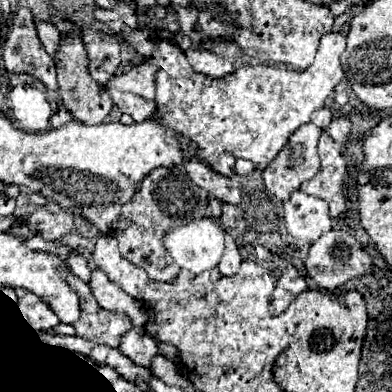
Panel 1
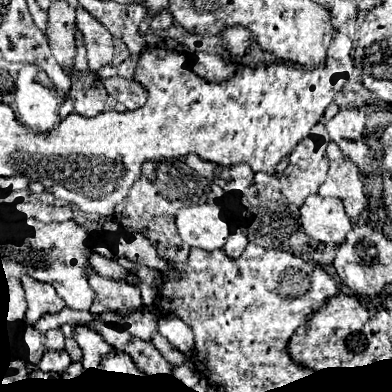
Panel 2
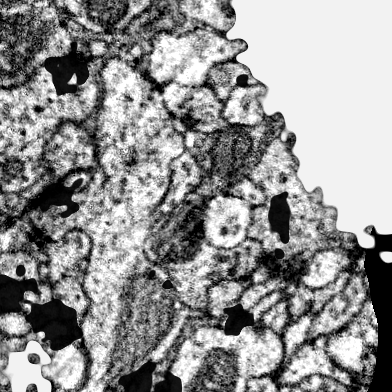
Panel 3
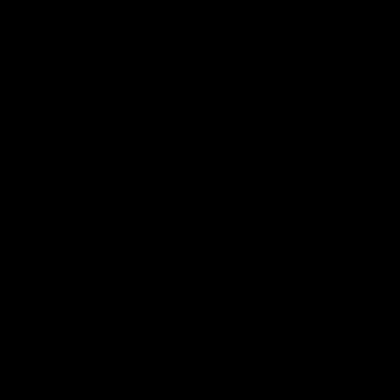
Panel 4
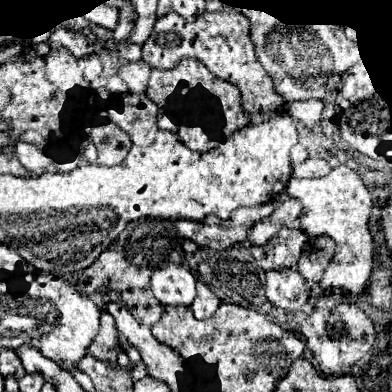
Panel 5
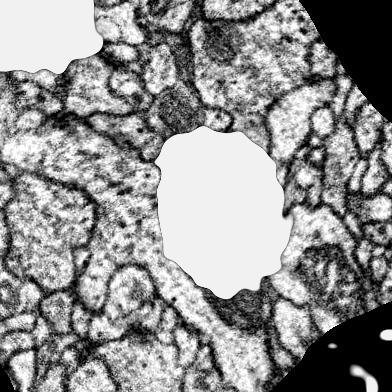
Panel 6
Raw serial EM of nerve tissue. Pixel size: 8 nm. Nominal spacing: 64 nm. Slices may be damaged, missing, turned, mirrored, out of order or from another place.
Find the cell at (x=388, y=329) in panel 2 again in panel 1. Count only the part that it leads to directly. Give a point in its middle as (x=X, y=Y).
(x=319, y=339)

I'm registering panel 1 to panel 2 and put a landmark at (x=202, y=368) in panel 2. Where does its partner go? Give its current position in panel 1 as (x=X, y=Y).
(x=196, y=385)

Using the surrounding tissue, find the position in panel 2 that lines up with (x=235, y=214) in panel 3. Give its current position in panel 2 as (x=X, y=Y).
(x=213, y=235)

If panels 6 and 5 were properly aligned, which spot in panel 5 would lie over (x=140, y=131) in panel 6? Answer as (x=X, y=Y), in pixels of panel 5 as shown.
(x=237, y=234)

